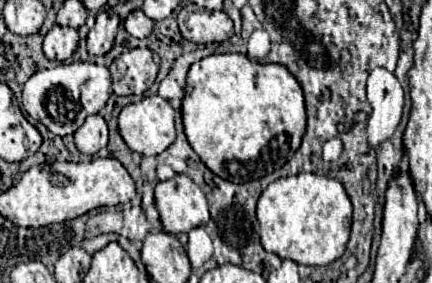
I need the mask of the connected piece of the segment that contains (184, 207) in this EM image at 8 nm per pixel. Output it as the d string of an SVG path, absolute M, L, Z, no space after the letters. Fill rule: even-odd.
M185 174L155 186L155 206L169 234L189 232L209 222L209 206L201 188Z

